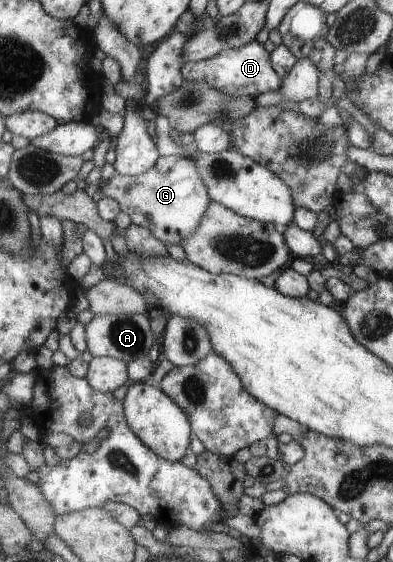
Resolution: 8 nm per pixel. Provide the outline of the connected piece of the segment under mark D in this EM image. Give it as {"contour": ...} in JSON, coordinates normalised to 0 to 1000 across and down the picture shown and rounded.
{"contour":[[[649,71],[606,87],[570,87],[555,98],[519,109],[473,110],[466,116],[466,132],[478,144],[519,146],[598,174],[654,176],[669,165],[710,160],[720,148],[720,137],[700,125],[692,112],[690,94]]]}

